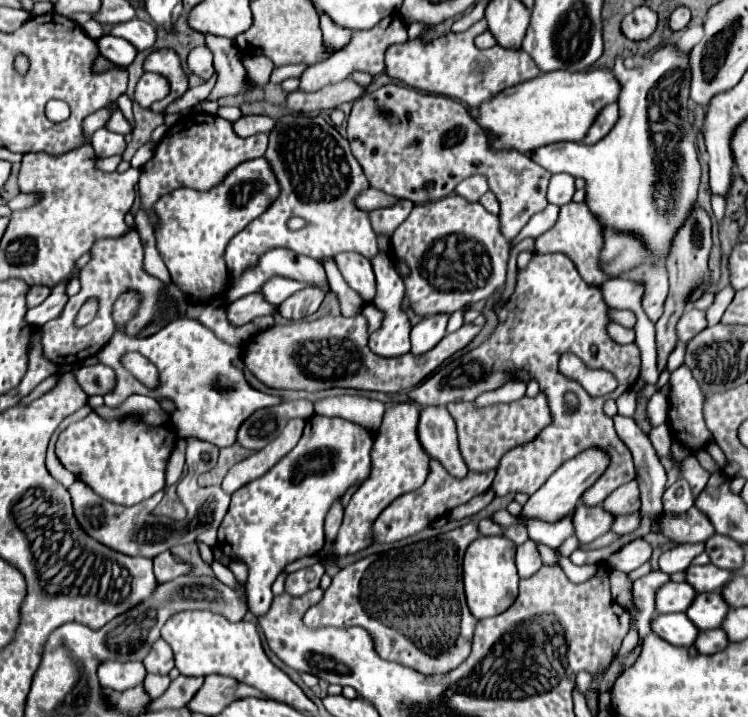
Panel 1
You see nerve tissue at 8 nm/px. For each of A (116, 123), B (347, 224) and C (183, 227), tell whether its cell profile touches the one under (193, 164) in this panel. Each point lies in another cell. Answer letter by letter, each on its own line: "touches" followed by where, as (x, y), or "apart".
A: apart
B: touches (266, 146)
C: touches (210, 188)

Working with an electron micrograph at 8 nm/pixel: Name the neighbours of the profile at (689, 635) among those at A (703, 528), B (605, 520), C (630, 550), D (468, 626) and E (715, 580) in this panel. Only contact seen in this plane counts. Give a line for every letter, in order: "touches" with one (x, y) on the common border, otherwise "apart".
A: apart
B: apart
C: apart
D: apart
E: apart

